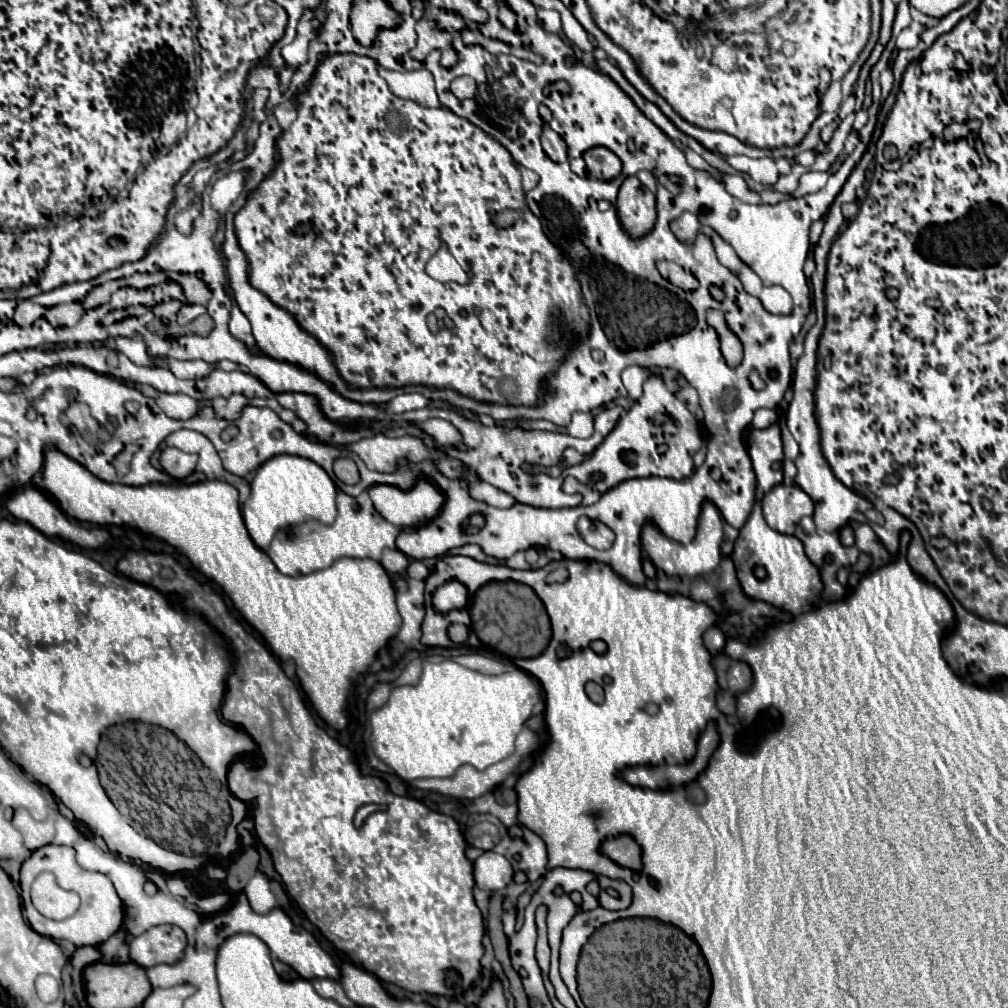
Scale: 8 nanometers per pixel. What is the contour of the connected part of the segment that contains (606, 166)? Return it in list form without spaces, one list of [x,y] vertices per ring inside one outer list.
[[[597,146],[583,154],[583,160],[587,162],[587,170],[597,180],[613,180],[621,174],[621,160],[607,148]]]

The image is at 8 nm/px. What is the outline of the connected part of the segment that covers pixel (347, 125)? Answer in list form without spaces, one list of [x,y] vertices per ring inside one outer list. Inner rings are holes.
[[[329,54],[317,68],[307,88],[295,96],[297,100],[297,120],[277,138],[277,164],[269,176],[251,192],[245,206],[235,214],[235,234],[241,250],[249,264],[249,284],[263,292],[273,304],[287,310],[297,324],[311,334],[329,354],[339,376],[351,388],[401,388],[407,384],[421,384],[429,388],[451,388],[459,394],[489,402],[489,404],[509,404],[509,406],[537,406],[541,400],[543,386],[551,374],[557,372],[571,346],[587,336],[591,328],[589,308],[581,296],[581,284],[575,278],[575,268],[561,248],[547,238],[539,218],[529,210],[525,202],[525,192],[521,186],[521,172],[509,150],[499,144],[493,136],[471,124],[469,120],[453,114],[449,108],[425,108],[413,100],[395,96],[387,82],[379,76],[377,60],[359,54]],[[295,224],[311,224],[309,234],[295,234]],[[445,244],[459,266],[467,272],[469,282],[445,284],[425,276],[425,264],[435,256],[435,252]],[[437,308],[443,308],[451,318],[451,326],[438,321],[437,332],[427,324],[427,316]],[[563,332],[571,334],[567,342]]]

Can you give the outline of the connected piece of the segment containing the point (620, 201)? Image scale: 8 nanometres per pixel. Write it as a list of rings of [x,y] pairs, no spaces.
[[[629,176],[617,196],[617,216],[631,238],[643,238],[655,224],[655,194],[649,192],[635,176]]]

